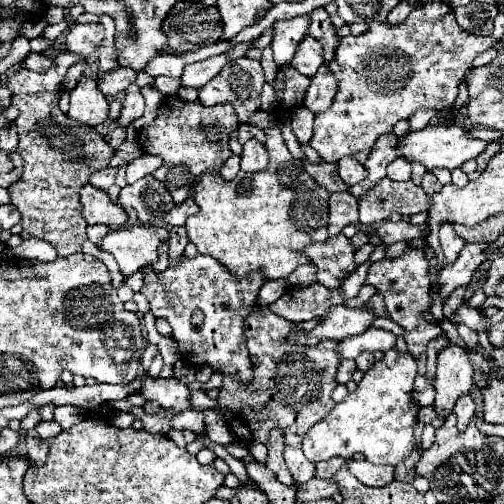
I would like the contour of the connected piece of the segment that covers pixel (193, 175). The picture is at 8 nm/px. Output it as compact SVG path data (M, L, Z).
M164 97L158 109L158 117L152 125L146 125L138 131L138 145L150 155L162 157L162 167L152 175L158 181L164 181L176 205L190 197L194 183L204 173L218 173L224 161L232 155L228 139L238 127L236 111L230 103L204 107L198 101L188 103L180 97Z

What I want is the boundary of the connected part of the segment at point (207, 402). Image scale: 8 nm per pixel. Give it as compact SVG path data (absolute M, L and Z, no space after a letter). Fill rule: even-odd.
M200 389L190 391L188 403L190 403L190 409L200 409L200 411L210 409L210 407L215 408L217 405L216 399L208 399L208 395L204 391L200 391Z

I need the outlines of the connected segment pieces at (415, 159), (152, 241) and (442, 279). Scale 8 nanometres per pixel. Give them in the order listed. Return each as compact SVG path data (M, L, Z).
M454 123L454 125L448 125L448 127L430 127L428 125L426 129L412 131L404 139L398 141L396 151L398 151L400 157L408 159L410 163L422 163L428 171L432 171L436 167L442 167L442 169L462 167L462 163L466 163L468 159L476 159L478 153L482 153L486 145L488 145L486 141L468 137L466 131L464 131L464 125Z
M122 227L120 231L110 231L100 249L114 255L124 277L130 277L140 267L148 267L158 261L158 247L168 239L164 227Z
M488 243L464 245L458 259L452 265L442 267L442 271L438 273L438 285L432 287L432 293L438 293L442 299L446 299L456 287L466 287L472 281L472 273L478 269L478 265L488 259L488 255L484 253L486 247Z

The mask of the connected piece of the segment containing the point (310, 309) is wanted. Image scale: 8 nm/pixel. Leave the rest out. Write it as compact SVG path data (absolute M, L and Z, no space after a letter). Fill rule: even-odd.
M320 283L298 289L292 287L278 301L270 305L270 311L294 323L308 321L314 317L324 317L330 311L330 307L340 305L348 299L344 287L346 283L340 289L328 289Z

